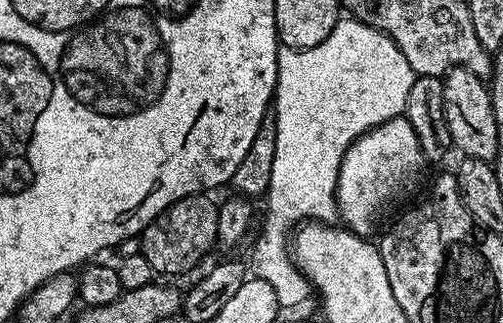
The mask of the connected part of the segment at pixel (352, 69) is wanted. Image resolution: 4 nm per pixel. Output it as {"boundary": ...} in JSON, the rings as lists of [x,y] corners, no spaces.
{"boundary":[[[354,16],[340,17],[329,36],[316,47],[308,50],[280,49],[277,68],[279,75],[273,99],[277,152],[273,156],[273,176],[269,176],[269,188],[265,195],[267,219],[251,250],[249,268],[254,277],[269,282],[280,306],[288,307],[311,294],[310,282],[296,269],[291,259],[290,234],[308,220],[331,224],[339,218],[335,189],[345,152],[365,132],[403,114],[405,100],[409,100],[409,88],[413,88],[417,75],[391,37]]]}

